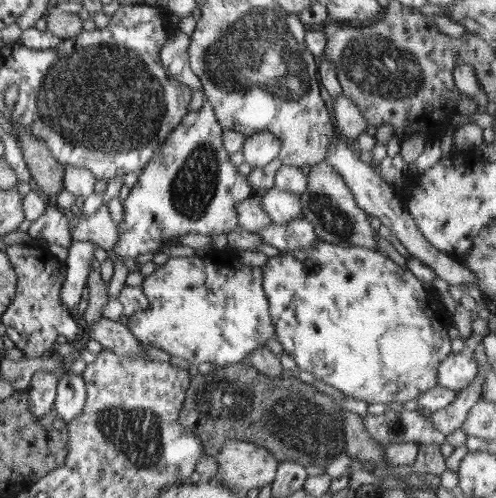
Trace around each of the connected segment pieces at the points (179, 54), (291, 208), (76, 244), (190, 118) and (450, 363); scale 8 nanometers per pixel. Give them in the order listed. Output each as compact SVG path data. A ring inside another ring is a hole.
M177 27L169 34L167 39L166 44L160 50L160 59L164 65L164 70L182 84L203 92L202 83L193 73L189 62L187 51L191 37Z
M273 187L256 193L260 197L262 208L271 216L274 224L288 224L297 218L304 217L302 203L298 195L289 191L280 191Z
M73 241L65 252L63 270L65 279L61 288L61 303L67 306L67 309L74 309L74 306L80 304L82 290L87 284L87 278L91 271L92 259L94 258L94 249L98 245L93 242Z
M205 100L197 111L188 110L176 128L172 129L171 134L153 152L148 164L143 166L137 184L124 200L124 214L118 224L118 240L112 250L106 251L111 257L133 263L140 254L159 253L168 240L177 240L179 236L188 232L212 237L236 230L240 226L235 206L250 199L250 196L254 195L250 193L248 177L230 161L230 154L223 145L223 128L215 117L213 106Z
M468 352L450 353L438 367L438 385L459 392L474 382L479 364Z

